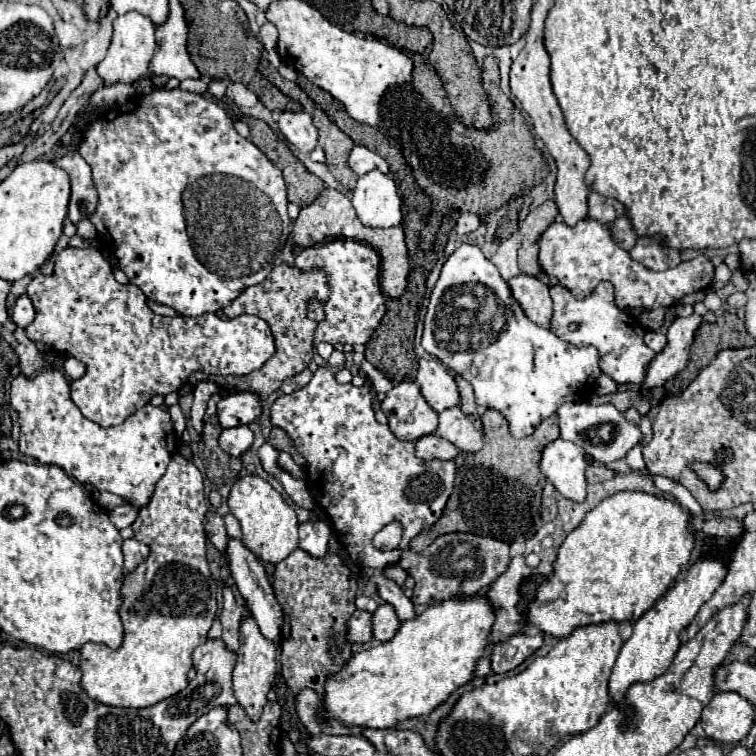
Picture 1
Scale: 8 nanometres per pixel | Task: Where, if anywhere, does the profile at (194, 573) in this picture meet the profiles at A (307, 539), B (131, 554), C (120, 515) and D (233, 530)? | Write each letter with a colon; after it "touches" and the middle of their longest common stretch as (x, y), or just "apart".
A: apart
B: touches (147, 555)
C: touches (135, 519)
D: apart

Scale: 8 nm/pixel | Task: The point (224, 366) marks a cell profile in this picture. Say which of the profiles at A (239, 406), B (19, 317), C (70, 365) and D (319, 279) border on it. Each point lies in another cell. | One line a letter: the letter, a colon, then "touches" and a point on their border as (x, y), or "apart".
A: apart
B: touches (33, 308)
C: touches (79, 360)
D: touches (252, 370)

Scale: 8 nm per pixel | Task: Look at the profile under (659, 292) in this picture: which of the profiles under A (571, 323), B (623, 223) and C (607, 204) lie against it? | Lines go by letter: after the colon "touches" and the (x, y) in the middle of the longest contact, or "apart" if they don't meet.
A: touches (593, 290)
B: touches (617, 241)
C: touches (599, 221)

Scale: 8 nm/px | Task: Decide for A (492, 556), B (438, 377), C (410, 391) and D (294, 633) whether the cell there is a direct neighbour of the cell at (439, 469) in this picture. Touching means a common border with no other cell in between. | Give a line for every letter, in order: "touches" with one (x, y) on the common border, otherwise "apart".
A: touches (401, 555)
B: apart
C: touches (396, 436)
D: touches (338, 539)

